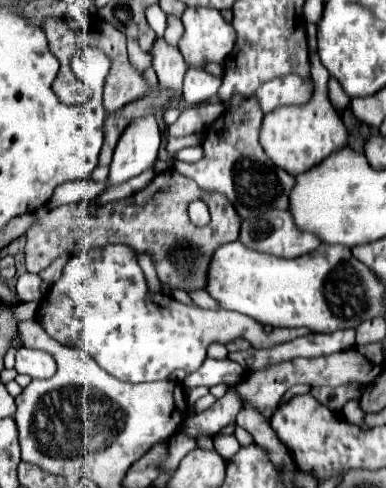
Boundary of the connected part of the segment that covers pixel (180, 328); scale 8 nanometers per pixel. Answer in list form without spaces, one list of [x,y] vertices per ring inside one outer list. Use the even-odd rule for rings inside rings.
[[[112,244],[98,250],[82,250],[78,256],[70,258],[60,280],[54,282],[50,292],[46,292],[46,296],[42,298],[38,320],[48,336],[64,346],[82,348],[96,360],[100,368],[124,382],[164,380],[174,370],[186,370],[188,374],[196,372],[206,360],[206,348],[212,340],[226,344],[234,338],[246,338],[254,344],[254,348],[268,348],[276,344],[276,330],[272,334],[266,334],[264,326],[250,316],[228,310],[204,310],[198,306],[184,306],[172,296],[152,294],[146,286],[144,272],[136,262],[134,252],[122,244]]]

